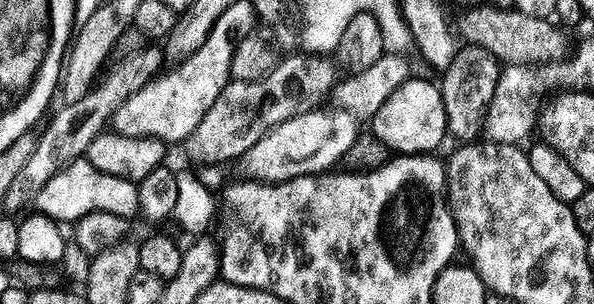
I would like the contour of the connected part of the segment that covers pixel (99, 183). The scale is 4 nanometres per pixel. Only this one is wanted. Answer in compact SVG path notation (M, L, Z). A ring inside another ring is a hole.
M77 158L73 161L74 164L69 164L66 168L64 165L56 175L39 188L36 193L38 194L36 211L40 215L48 216L49 219L56 220L62 225L69 223L72 225L92 212L110 212L126 218L133 218L133 215L137 216L140 213L140 190L134 181L104 176L85 158Z

